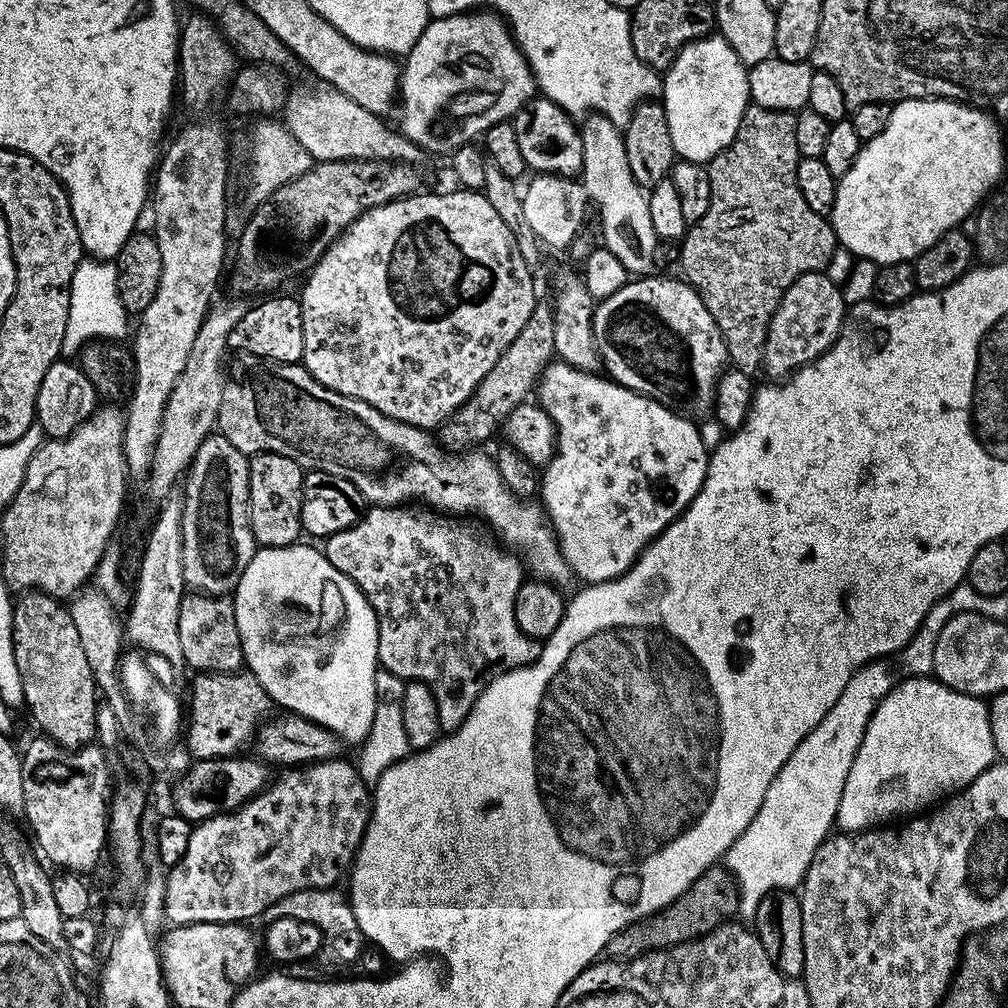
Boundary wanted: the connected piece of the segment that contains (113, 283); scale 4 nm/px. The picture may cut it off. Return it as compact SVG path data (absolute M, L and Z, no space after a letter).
M85 258L80 261L78 270L74 270L74 278L72 279L72 289L70 290L70 318L66 318L66 333L63 338L63 350L62 354L66 356L77 355L81 348L83 348L91 340L111 340L113 342L123 341L123 336L130 332L130 324L128 328L128 320L130 320L129 313L124 311L122 302L120 301L120 295L118 294L118 274L116 273L115 263L107 260L97 260L95 258Z

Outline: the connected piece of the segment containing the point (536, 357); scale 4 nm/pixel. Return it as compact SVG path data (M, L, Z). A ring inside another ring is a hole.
M538 302L534 306L534 314L530 314L526 326L514 337L514 342L502 350L502 358L494 362L486 378L478 382L474 394L459 410L444 421L438 429L438 443L441 448L449 452L466 452L484 443L495 432L501 431L502 425L516 407L525 403L528 396L533 395L538 381L549 364L553 363L556 351L554 350L554 314L551 303Z

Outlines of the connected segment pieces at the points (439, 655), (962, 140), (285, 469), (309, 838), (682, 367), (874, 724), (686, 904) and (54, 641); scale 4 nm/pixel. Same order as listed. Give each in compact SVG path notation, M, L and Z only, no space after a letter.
M372 506L357 524L338 530L322 544L330 566L353 580L376 611L379 667L405 682L424 683L433 692L444 734L462 726L488 683L503 672L532 664L542 647L541 641L522 634L514 618L514 598L526 579L521 557L505 550L491 535L479 536L474 525L460 520L416 506Z
M902 100L892 109L890 122L886 122L886 130L878 134L878 138L867 141L861 147L858 158L854 158L854 166L846 170L846 174L839 177L836 186L836 197L830 223L836 232L839 247L845 248L853 257L862 260L873 260L875 264L902 264L915 261L917 256L923 254L942 234L946 234L952 228L960 228L963 220L973 215L979 209L982 201L1001 183L1000 175L1004 172L1004 144L1000 141L1000 128L996 125L997 117L989 114L985 109L974 108L971 104L961 104L959 100Z
M261 452L248 462L248 517L257 545L261 548L285 548L301 539L302 486L305 469L294 458Z
M337 758L292 766L281 772L284 773L277 780L275 777L267 790L236 811L211 816L193 827L186 858L166 872L164 914L169 925L248 922L251 916L279 904L283 896L307 888L331 888L345 879L370 815L370 788L359 776L357 765Z
M644 274L629 279L614 294L601 299L593 307L594 342L600 363L603 371L617 384L654 398L662 402L662 406L682 416L707 417L716 401L716 384L729 363L728 348L724 345L714 318L710 318L710 310L706 310L702 298L692 285L680 278L671 280L668 276L656 275Z
M909 678L900 681L886 698L874 710L870 722L866 726L866 734L862 738L862 746L858 746L858 754L854 758L854 766L850 766L850 774L846 774L846 786L842 786L842 798L838 802L838 814L836 815L835 827L841 833L863 832L871 830L877 826L887 825L897 818L908 818L913 814L923 813L931 809L937 802L943 801L945 797L953 792L965 788L982 770L986 770L997 759L994 738L990 734L990 718L988 717L988 705L979 696L967 696L961 692L956 692L953 688L948 688L935 678Z
M713 866L706 869L688 887L687 892L681 894L674 902L670 902L654 914L635 920L633 924L614 934L614 938L610 938L606 952L609 957L618 960L632 960L643 952L653 952L687 940L697 940L720 924L729 923L730 918L735 917L739 911L740 891L736 889L736 879L727 867Z
M31 590L19 596L13 603L13 644L18 672L22 676L24 704L47 739L72 751L87 747L96 737L98 689L73 616L55 596Z

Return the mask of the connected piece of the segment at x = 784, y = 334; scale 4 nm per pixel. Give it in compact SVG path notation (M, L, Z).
M824 272L802 274L786 290L764 343L764 368L772 378L787 378L802 366L814 362L838 338L844 324L846 305L841 285L835 284Z

